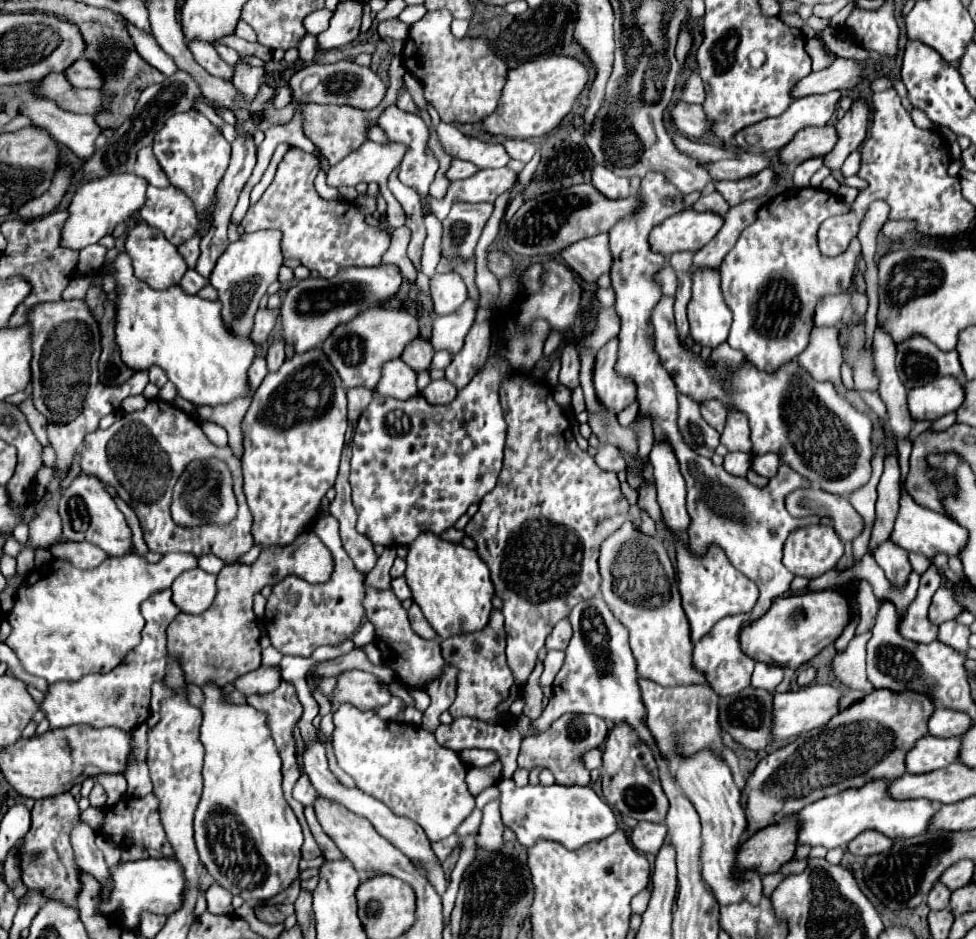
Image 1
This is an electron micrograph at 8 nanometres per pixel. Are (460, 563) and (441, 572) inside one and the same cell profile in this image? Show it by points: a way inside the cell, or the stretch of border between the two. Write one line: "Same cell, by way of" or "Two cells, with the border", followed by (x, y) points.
Same cell, by way of (450, 563)

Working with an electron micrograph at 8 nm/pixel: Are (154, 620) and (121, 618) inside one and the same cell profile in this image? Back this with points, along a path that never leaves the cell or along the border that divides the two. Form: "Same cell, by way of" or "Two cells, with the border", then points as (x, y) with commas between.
Two cells, with the border (126, 658), (142, 639), (145, 619), (143, 619), (140, 612), (141, 603), (148, 599), (148, 596), (157, 593), (157, 591), (171, 588)

